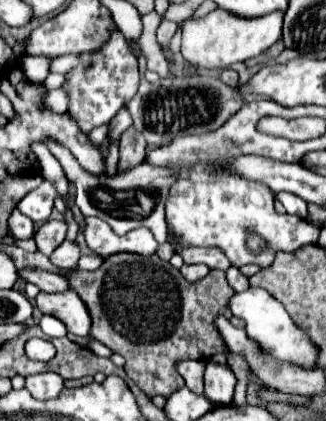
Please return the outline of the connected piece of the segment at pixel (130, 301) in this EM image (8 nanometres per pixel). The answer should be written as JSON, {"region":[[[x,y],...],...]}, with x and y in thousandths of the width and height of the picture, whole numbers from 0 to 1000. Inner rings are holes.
{"region":[[[368,599],[331,608],[331,618],[319,613],[313,632],[288,646],[227,641],[209,646],[202,660],[215,665],[221,689],[239,694],[239,703],[276,736],[282,751],[276,798],[331,822],[344,836],[380,846],[387,855],[380,879],[393,898],[411,903],[429,917],[429,926],[442,926],[442,936],[454,941],[491,936],[509,945],[564,912],[552,888],[540,888],[540,860],[558,860],[571,850],[632,855],[644,841],[693,836],[693,822],[653,770],[675,736],[693,732],[699,703],[718,698],[681,641],[644,641],[638,656],[589,672],[552,651],[552,641],[540,641],[521,622],[491,618],[479,603],[429,608]]]}

